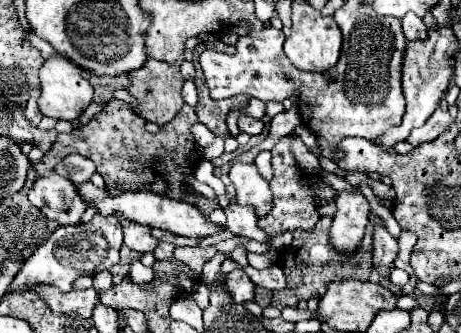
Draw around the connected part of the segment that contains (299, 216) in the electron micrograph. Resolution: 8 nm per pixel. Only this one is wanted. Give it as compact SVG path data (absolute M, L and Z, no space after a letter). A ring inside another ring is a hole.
M285 135L283 139L279 139L279 143L271 149L273 153L273 179L271 179L271 191L275 193L275 201L273 201L273 209L259 219L259 225L265 233L269 235L277 235L277 233L285 233L285 231L295 231L295 229L303 229L303 231L311 231L317 221L321 219L319 211L317 211L317 197L315 197L315 189L309 181L313 181L313 177L309 177L299 163L295 161L295 155L291 153L291 141L293 135Z

